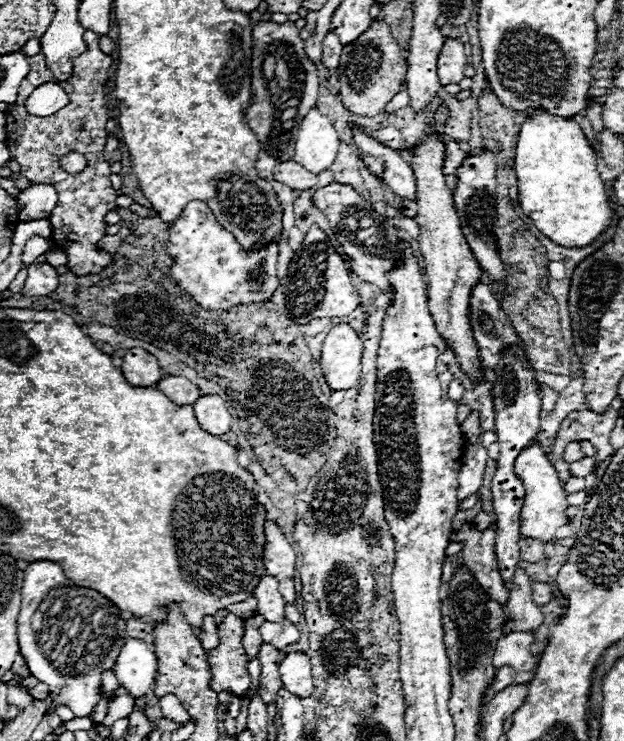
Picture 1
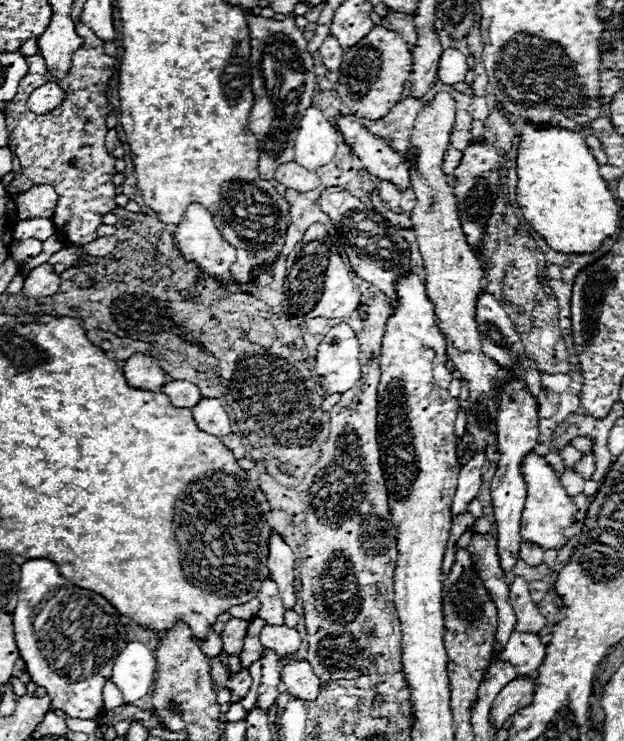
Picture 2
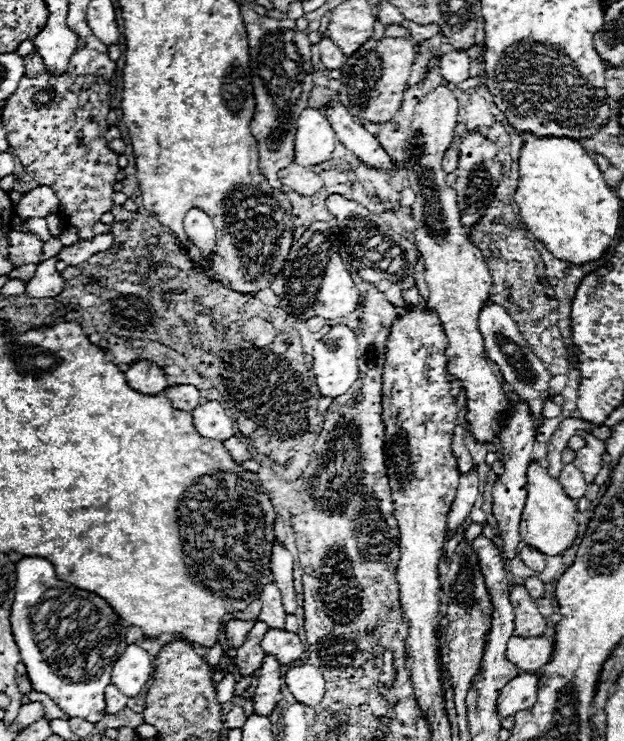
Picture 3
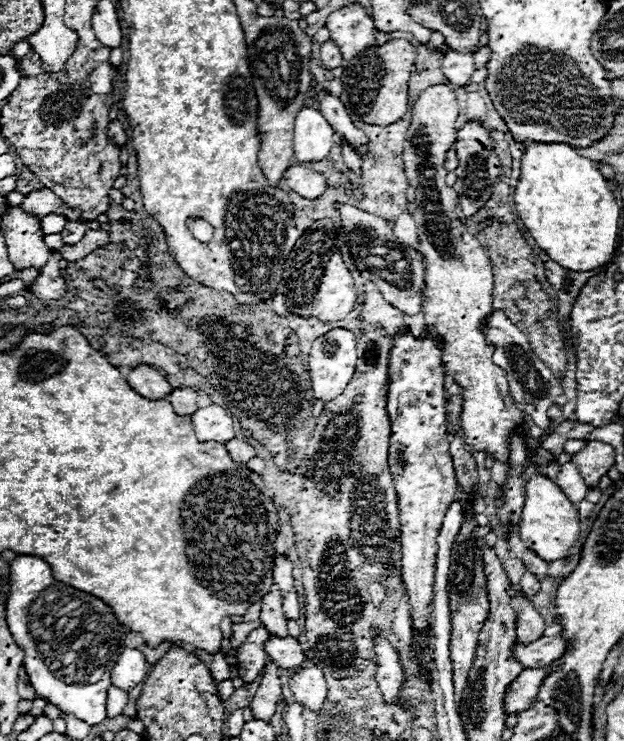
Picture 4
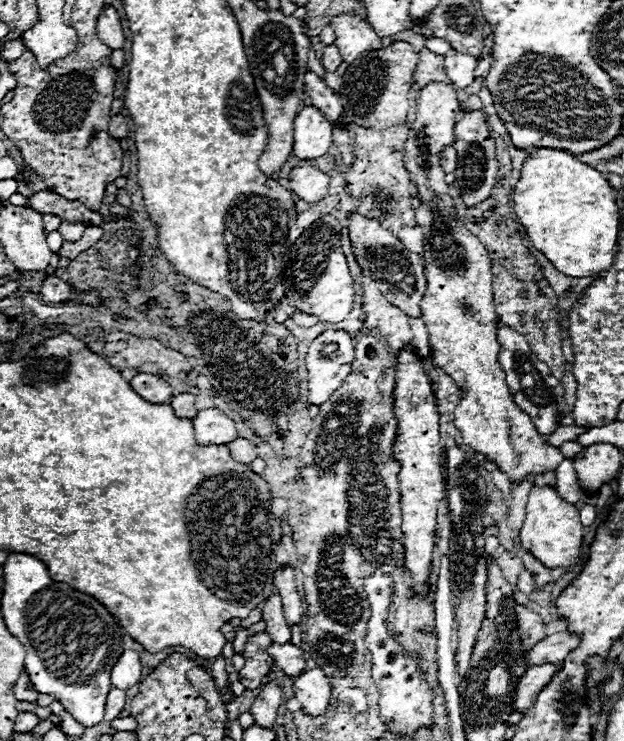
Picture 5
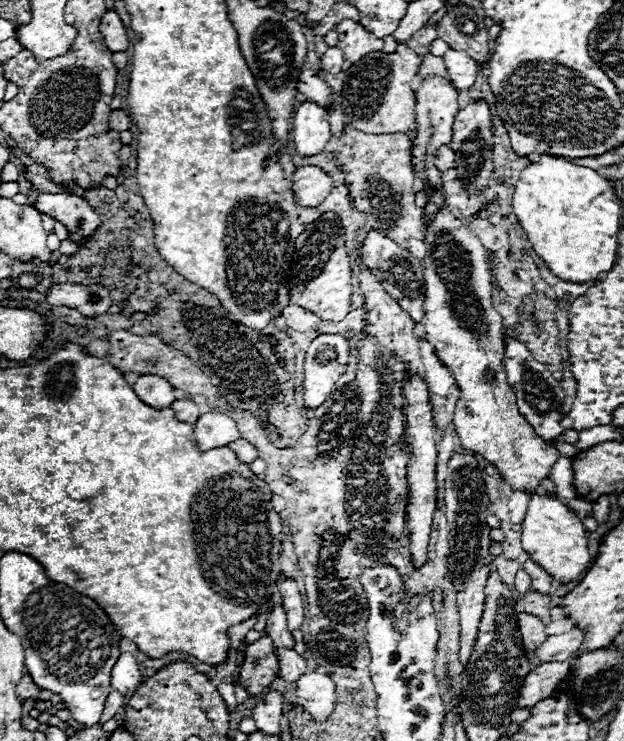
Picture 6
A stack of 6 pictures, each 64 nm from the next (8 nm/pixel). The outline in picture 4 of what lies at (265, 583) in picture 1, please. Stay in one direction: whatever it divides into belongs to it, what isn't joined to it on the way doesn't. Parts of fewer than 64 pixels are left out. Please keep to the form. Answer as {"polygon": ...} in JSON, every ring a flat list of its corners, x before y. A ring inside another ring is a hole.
{"polygon":[[272,588,268,592,268,596,264,596,260,622,268,628,270,634,276,634,276,636,286,636,288,634,286,616,282,612,282,594,280,594,280,590]]}

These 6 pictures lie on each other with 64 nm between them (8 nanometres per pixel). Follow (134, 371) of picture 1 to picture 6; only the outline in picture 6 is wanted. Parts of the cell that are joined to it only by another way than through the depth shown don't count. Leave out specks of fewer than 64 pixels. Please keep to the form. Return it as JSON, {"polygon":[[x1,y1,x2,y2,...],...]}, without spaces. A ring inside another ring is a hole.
{"polygon":[[138,376,138,380,132,384,134,392,138,394,140,400,150,404,152,408,168,408,176,398,174,398,174,388,170,386,168,380,162,376]]}

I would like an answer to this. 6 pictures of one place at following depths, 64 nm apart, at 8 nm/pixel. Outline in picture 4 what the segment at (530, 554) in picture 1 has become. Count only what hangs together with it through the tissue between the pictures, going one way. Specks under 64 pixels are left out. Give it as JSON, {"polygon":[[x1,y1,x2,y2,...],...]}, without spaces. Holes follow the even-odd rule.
{"polygon":[[526,550,526,554,522,556,522,562,524,562,524,566,526,566,534,576,538,576,540,580,542,580,542,578,546,578,548,562,544,562,540,556,536,556,536,552]]}

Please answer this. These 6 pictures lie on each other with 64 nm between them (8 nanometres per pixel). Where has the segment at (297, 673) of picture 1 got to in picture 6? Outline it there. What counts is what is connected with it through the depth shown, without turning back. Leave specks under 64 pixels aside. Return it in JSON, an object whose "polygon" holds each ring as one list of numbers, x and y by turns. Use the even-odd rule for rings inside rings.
{"polygon":[[320,672,304,674,296,682,296,700,314,720,322,722,334,710,336,686,326,674]]}

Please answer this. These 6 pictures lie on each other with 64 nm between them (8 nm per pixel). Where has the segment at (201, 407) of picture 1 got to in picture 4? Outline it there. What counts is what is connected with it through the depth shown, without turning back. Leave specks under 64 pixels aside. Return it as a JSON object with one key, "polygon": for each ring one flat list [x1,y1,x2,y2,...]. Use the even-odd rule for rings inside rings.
{"polygon":[[218,404,198,408,192,414,192,424,200,440,228,442,234,438,234,422]]}

